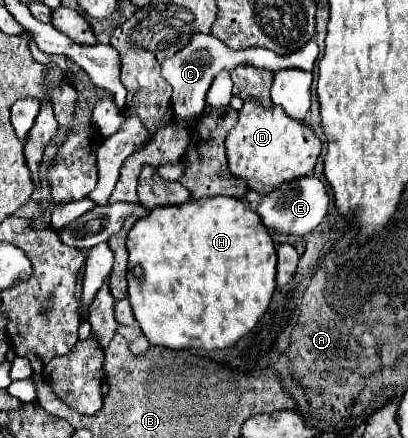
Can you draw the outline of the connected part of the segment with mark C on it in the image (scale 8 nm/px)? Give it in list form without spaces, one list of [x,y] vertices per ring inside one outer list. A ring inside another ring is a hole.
[[[197,33],[197,35],[193,35],[193,39],[189,41],[189,45],[185,49],[181,49],[175,57],[163,61],[163,77],[173,87],[171,103],[173,103],[175,119],[181,125],[195,125],[195,121],[201,117],[201,113],[205,109],[205,95],[207,95],[215,75],[223,69],[233,71],[237,65],[249,63],[253,67],[269,69],[269,71],[279,71],[279,69],[289,69],[289,67],[303,69],[303,71],[313,71],[317,55],[319,55],[319,49],[317,49],[317,43],[313,39],[305,47],[295,51],[293,55],[277,55],[277,53],[273,53],[269,49],[261,49],[261,47],[249,47],[249,49],[243,49],[243,51],[233,51],[225,43],[221,43],[217,37]]]

